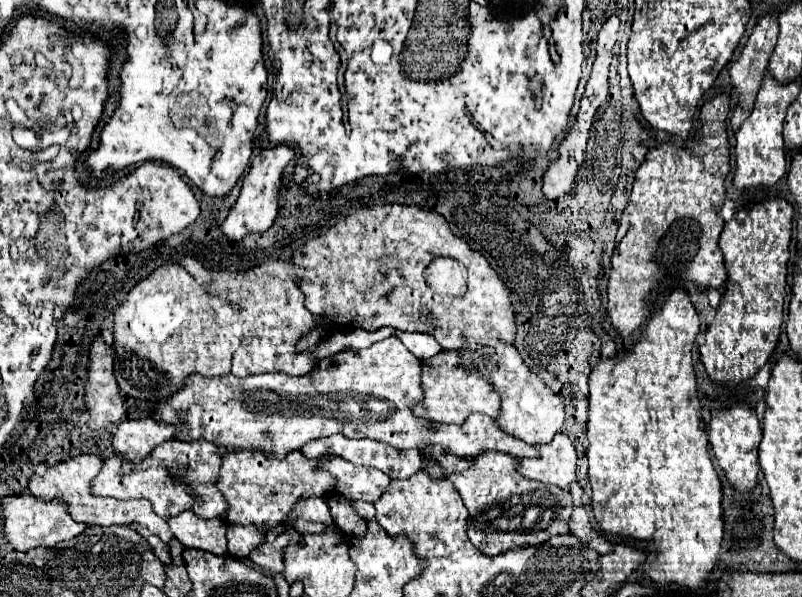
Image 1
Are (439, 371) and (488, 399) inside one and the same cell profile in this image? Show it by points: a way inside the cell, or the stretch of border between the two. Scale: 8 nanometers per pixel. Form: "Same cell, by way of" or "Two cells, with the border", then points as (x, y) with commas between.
Same cell, by way of (461, 390)

